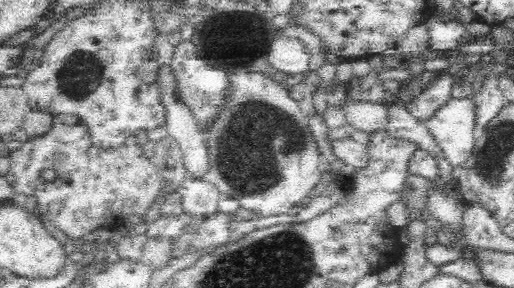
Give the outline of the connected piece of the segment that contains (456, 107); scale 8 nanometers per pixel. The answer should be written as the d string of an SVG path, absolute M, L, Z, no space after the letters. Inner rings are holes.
M464 96L448 99L425 123L441 156L458 168L473 154L476 145L474 103Z

